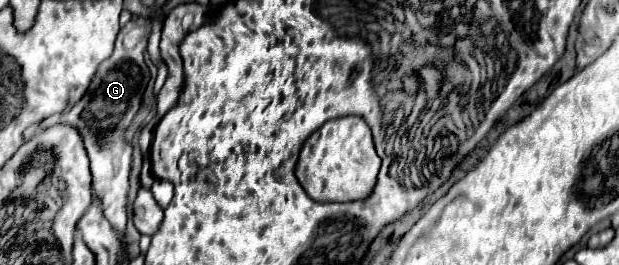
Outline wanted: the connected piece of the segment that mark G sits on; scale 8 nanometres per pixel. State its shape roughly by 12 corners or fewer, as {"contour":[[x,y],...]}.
{"contour":[[130,21],[68,115],[80,129],[92,195],[128,221],[132,145],[124,135],[150,81],[150,23]]}

